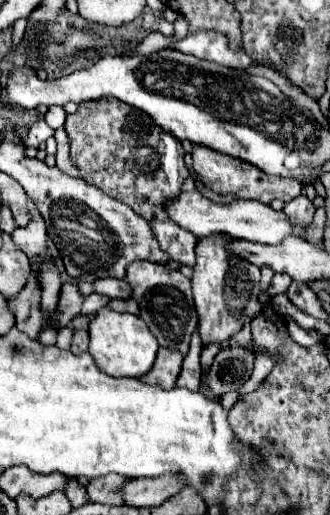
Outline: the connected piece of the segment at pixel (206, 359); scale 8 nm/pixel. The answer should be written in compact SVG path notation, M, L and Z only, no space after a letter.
M209 344L209 348L203 348L203 354L201 354L201 364L203 364L203 368L209 368L211 366L211 362L213 362L213 358L215 358L215 354L219 352L219 350L223 350L223 348L229 348L231 344Z

